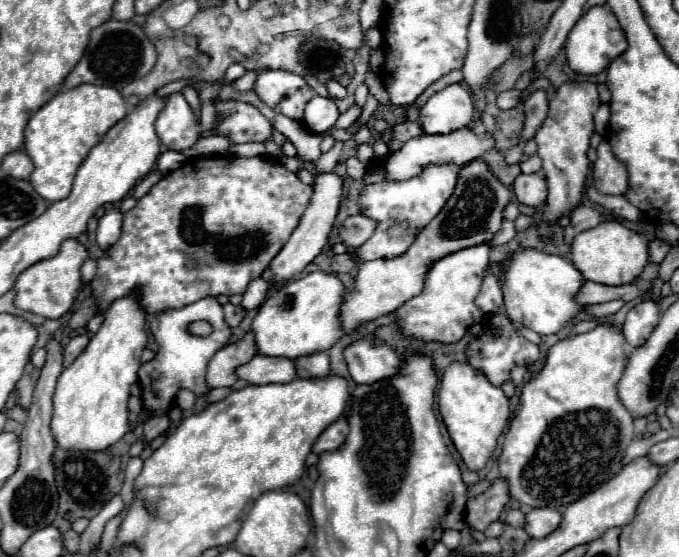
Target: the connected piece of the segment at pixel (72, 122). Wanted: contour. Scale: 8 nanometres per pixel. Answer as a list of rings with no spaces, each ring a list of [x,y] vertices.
[[[83,83],[79,87],[59,91],[47,101],[27,123],[25,151],[31,157],[35,171],[31,173],[31,185],[47,201],[65,199],[71,191],[77,167],[83,163],[93,145],[127,115],[125,99],[113,87],[99,87]]]

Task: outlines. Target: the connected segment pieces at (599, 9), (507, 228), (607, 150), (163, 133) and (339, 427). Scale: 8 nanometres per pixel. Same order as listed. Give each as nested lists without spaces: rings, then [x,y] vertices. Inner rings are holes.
[[[595,5],[587,13],[583,13],[581,19],[575,23],[575,27],[569,31],[567,41],[565,41],[565,53],[567,53],[569,67],[583,75],[601,73],[625,49],[627,49],[625,33],[623,33],[619,21],[615,19],[615,15],[611,11],[607,11],[603,5]]]
[[[503,221],[503,227],[501,227],[501,231],[495,235],[495,239],[489,243],[489,245],[503,245],[503,243],[509,243],[513,237],[515,237],[515,225],[513,225],[513,221]]]
[[[603,139],[597,147],[599,159],[593,165],[595,189],[605,195],[623,195],[627,191],[627,169],[615,159],[611,145]]]
[[[181,93],[167,97],[167,103],[157,119],[157,135],[167,149],[191,149],[199,135],[199,119]]]
[[[341,417],[341,419],[337,419],[335,423],[331,423],[321,435],[319,435],[319,439],[313,443],[313,453],[325,453],[325,451],[335,451],[343,441],[345,441],[345,437],[347,437],[347,431],[349,431],[349,427],[347,427],[347,421]]]

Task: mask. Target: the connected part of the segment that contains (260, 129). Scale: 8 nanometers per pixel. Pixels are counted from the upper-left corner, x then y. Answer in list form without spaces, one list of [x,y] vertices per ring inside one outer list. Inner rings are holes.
[[[219,101],[215,107],[217,115],[225,113],[225,119],[215,123],[215,131],[233,139],[235,143],[267,141],[275,131],[273,123],[253,105],[239,101]]]

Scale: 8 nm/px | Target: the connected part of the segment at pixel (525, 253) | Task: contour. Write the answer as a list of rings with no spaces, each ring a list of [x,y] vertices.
[[[523,249],[509,255],[511,265],[505,271],[505,311],[513,323],[521,323],[539,335],[553,335],[561,331],[569,321],[573,321],[583,305],[575,301],[575,295],[585,283],[585,277],[575,269],[575,265],[559,255],[547,255],[535,249]]]

